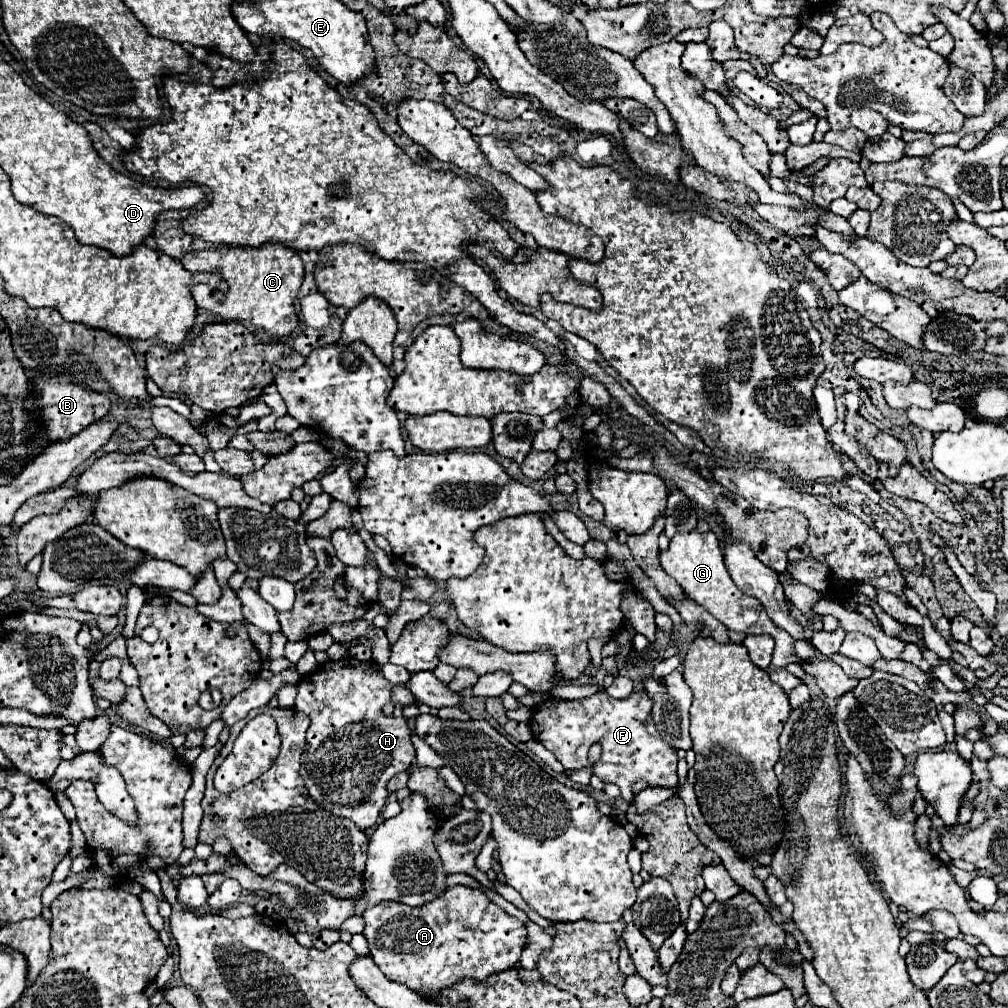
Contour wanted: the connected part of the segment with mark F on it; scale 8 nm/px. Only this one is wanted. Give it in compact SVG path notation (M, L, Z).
M645 690L633 692L629 698L615 700L607 692L583 700L561 700L547 698L533 708L531 732L537 742L541 742L567 770L579 770L589 766L587 752L593 744L601 744L601 760L593 764L595 776L603 782L613 782L621 788L625 802L633 802L631 784L645 778L651 786L677 786L677 750L661 738L653 718L653 702Z

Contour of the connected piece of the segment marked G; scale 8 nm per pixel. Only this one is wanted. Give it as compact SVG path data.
M691 530L691 532L675 534L669 540L669 548L659 550L659 562L661 562L663 570L671 578L677 580L677 584L683 588L683 592L689 598L693 598L697 604L705 606L729 630L745 632L745 634L769 634L769 636L775 638L777 646L774 648L772 662L766 669L768 673L775 670L775 668L787 666L791 662L801 662L801 658L797 658L795 652L793 652L793 638L783 628L773 624L773 620L767 616L763 604L759 600L743 594L735 586L731 576L727 574L727 568L723 564L723 552L721 552L721 546L719 546L719 540L717 540L715 532Z

